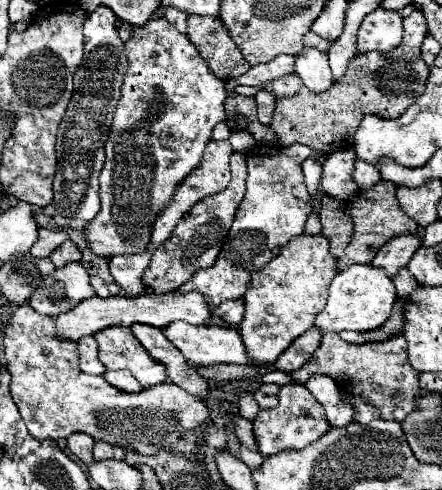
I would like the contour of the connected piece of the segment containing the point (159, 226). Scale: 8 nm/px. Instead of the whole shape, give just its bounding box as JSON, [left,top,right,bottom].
[151,140,233,246]

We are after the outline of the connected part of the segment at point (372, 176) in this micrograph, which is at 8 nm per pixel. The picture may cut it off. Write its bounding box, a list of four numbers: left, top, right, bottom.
[353,158,381,188]

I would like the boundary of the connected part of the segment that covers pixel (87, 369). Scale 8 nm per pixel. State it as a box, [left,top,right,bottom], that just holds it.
[79,336,105,376]

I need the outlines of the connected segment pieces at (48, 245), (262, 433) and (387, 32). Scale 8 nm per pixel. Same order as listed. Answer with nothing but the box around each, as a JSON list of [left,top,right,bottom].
[[31,228,67,258],[253,384,331,456],[357,8,403,52]]

